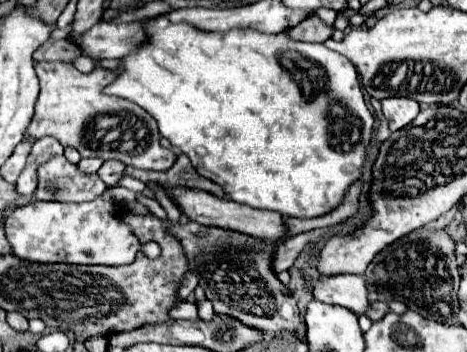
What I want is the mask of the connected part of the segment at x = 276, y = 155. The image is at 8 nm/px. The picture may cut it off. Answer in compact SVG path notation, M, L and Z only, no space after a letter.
M166 16L146 20L144 32L146 32L146 42L140 48L136 48L136 52L130 52L130 56L122 58L118 78L104 88L106 94L126 98L138 104L140 108L144 108L152 118L156 118L160 134L190 158L198 174L220 184L226 196L238 204L248 204L260 210L276 210L286 218L290 216L312 218L312 216L328 214L330 210L338 208L344 192L350 188L352 182L360 178L360 168L366 160L366 150L372 142L372 126L374 126L374 118L366 108L358 74L352 62L348 62L338 52L328 50L324 44L308 44L308 42L292 40L288 34L262 34L256 30L234 30L226 34L200 32L196 26L188 22L170 22Z

